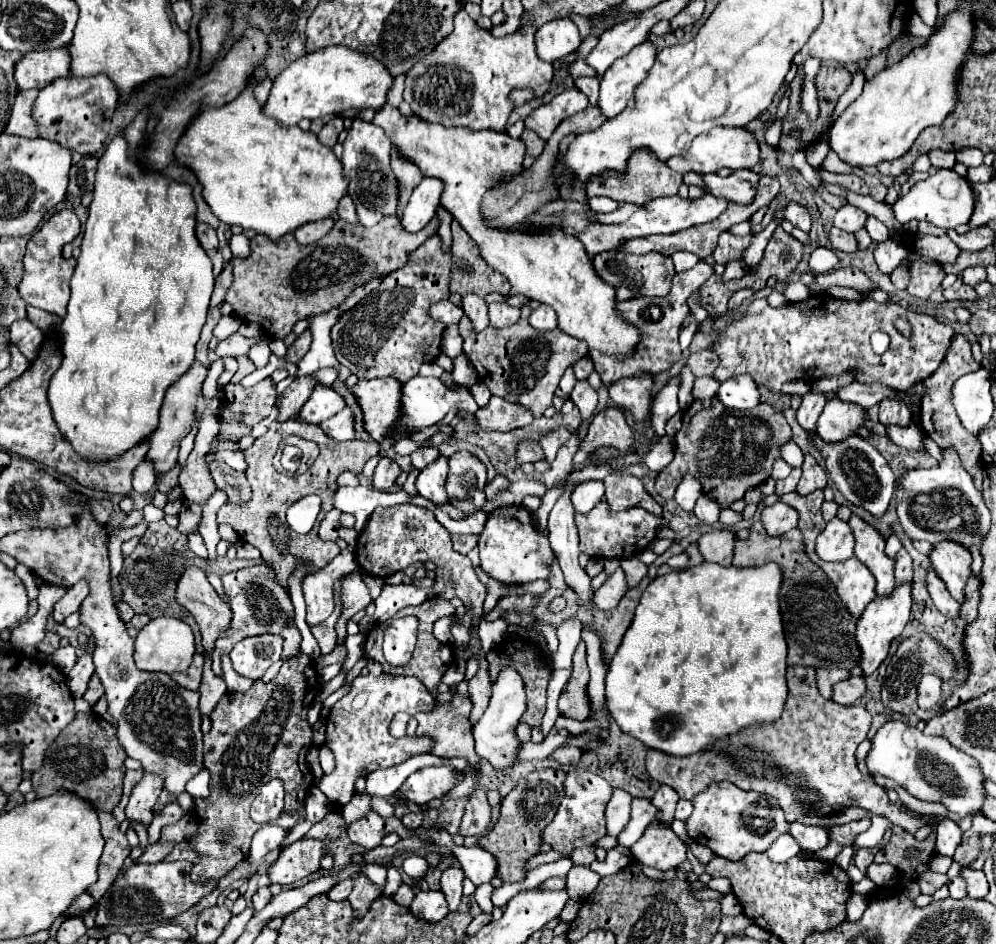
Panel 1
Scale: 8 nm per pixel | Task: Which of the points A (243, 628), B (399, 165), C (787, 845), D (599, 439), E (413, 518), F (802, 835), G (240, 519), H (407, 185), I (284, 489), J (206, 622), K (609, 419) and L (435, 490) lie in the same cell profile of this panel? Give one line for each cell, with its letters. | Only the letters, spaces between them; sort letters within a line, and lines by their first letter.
A
B H
C
D K
E
F
G I
J
L

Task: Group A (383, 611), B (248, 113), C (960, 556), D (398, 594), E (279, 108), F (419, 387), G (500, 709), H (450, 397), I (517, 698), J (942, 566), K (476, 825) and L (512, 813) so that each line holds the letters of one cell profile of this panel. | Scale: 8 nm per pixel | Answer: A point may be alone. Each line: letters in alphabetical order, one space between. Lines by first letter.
A D
B
C J
E
F H
G I
K
L

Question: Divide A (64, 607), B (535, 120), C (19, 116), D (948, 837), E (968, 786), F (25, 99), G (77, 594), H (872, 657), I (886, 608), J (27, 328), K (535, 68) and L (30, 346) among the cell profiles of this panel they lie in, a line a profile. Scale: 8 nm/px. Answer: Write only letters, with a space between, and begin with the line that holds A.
A G
B
C F
D
E
H I
J L
K

